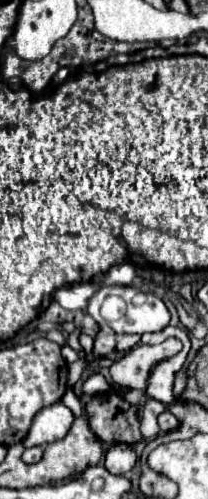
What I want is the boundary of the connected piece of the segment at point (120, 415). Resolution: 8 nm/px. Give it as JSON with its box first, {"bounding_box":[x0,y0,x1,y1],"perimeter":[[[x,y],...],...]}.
{"bounding_box":[86,399,142,443],"perimeter":[[[90,399],[86,405],[88,423],[92,433],[104,443],[130,443],[142,439],[140,421],[136,419],[136,407],[118,409],[118,413],[110,419],[110,401],[108,399]]]}

